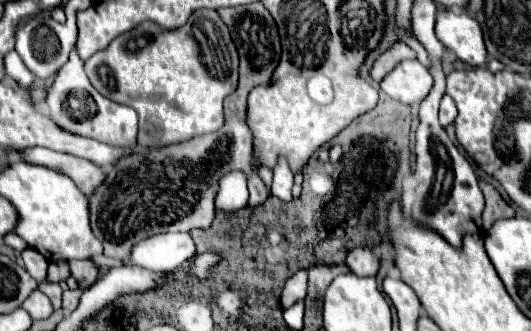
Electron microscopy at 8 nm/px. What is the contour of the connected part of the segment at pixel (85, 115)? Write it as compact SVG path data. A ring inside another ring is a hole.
M77 48L71 50L71 56L55 80L53 88L47 96L49 116L53 122L57 122L61 128L67 128L69 132L79 132L81 136L91 136L95 140L103 140L107 144L135 144L137 142L137 112L129 106L117 104L105 96L101 96L89 82L87 74L83 72L83 62L77 56ZM73 66L73 68L65 68Z

